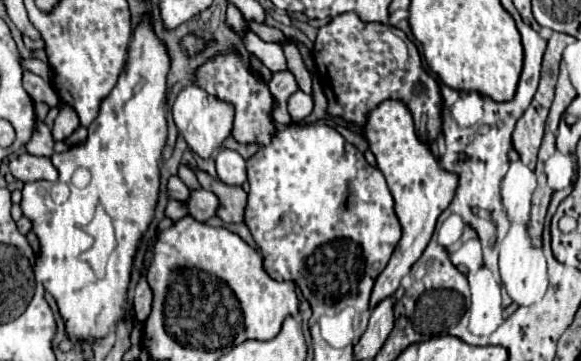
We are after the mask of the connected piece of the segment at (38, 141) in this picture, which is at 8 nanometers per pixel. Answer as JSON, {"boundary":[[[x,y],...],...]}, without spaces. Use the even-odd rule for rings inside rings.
{"boundary":[[[37,122],[33,138],[27,144],[27,152],[49,158],[49,156],[53,156],[53,144],[55,144],[55,140],[51,136],[51,130],[45,126],[45,122]]]}

